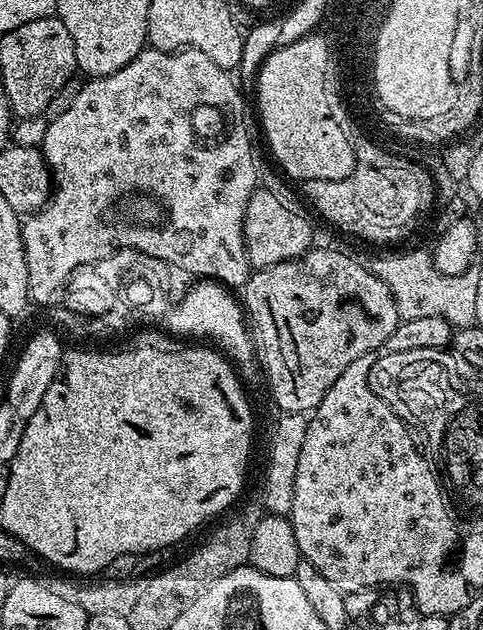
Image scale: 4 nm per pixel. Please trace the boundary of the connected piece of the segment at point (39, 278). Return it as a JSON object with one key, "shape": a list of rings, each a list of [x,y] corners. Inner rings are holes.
{"shape":[[[147,46],[140,54],[136,54],[136,58],[132,58],[132,62],[128,62],[128,66],[116,70],[116,74],[95,76],[85,82],[87,84],[75,94],[74,101],[58,117],[49,121],[40,147],[46,167],[50,169],[54,189],[45,206],[25,217],[22,224],[22,245],[24,262],[28,268],[30,300],[38,304],[48,303],[54,295],[54,299],[59,295],[60,289],[71,279],[69,276],[77,268],[94,264],[121,248],[131,248],[132,251],[143,252],[154,260],[163,260],[182,272],[191,272],[194,278],[217,280],[231,290],[241,289],[252,271],[250,259],[246,256],[242,227],[246,221],[246,207],[260,181],[259,165],[254,164],[254,148],[250,145],[250,132],[246,129],[246,104],[242,101],[244,92],[236,83],[235,77],[227,69],[216,66],[216,62],[208,58],[208,54],[200,54],[200,50],[195,48],[161,52]]]}

